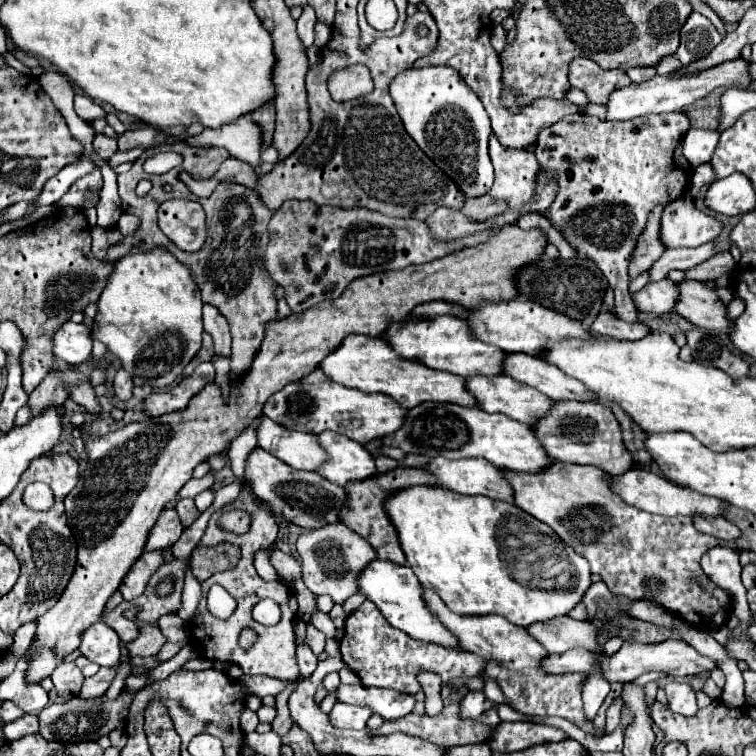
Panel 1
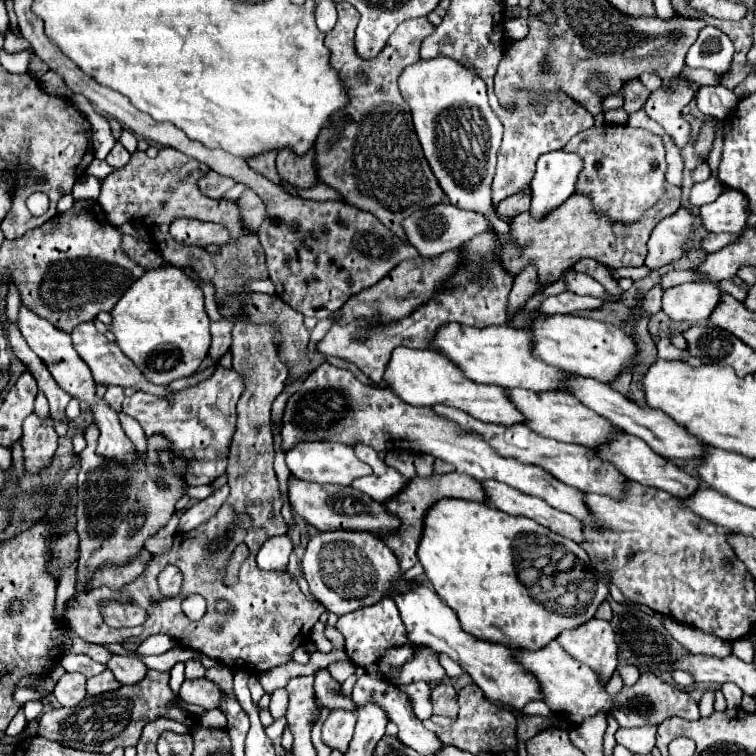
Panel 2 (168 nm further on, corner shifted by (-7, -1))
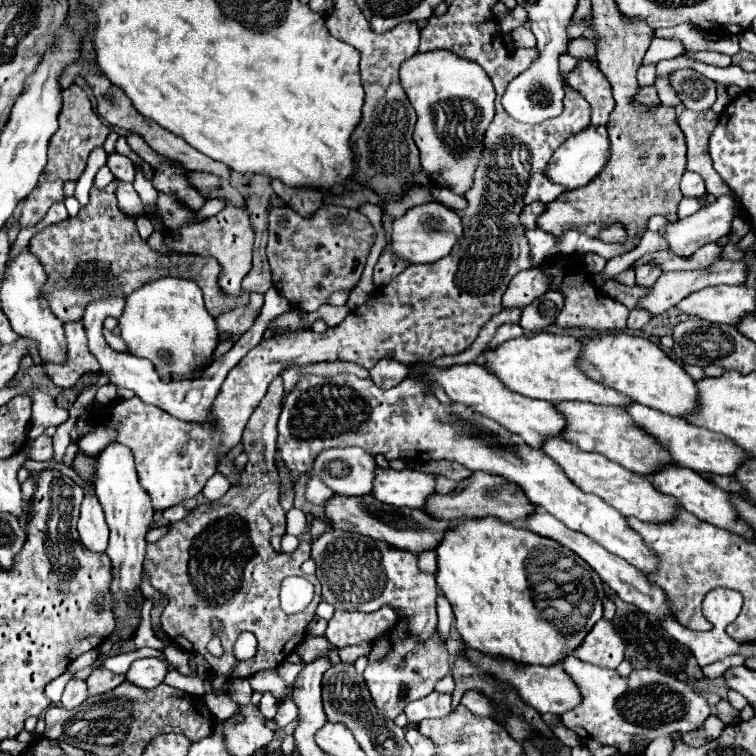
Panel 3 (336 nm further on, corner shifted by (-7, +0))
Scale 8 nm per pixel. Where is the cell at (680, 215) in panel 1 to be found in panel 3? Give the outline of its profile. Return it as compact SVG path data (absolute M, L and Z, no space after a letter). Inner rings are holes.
M640 265L636 269L636 283L642 287L652 287L656 283L656 279L660 277L660 267L658 265Z

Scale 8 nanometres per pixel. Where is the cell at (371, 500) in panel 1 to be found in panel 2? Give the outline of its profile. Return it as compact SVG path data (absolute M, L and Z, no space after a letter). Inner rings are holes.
M458 472L434 474L434 476L428 476L428 478L416 476L412 480L412 486L408 486L408 490L404 490L404 494L400 494L400 498L392 498L392 502L386 502L388 512L400 516L402 526L398 528L396 534L384 536L382 540L398 556L400 568L404 572L410 570L418 562L416 550L418 550L418 544L420 544L420 538L422 538L424 516L442 498L462 498L462 500L472 500L472 502L486 502L486 494L484 494L484 488L480 486L480 482L476 478L472 478L472 476L468 476L468 474L458 474Z

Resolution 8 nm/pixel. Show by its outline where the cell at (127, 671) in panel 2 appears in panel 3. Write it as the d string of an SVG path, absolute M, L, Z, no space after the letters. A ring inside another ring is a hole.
M136 659L126 673L126 681L132 681L132 685L142 689L154 689L162 683L166 671L168 669L160 659Z

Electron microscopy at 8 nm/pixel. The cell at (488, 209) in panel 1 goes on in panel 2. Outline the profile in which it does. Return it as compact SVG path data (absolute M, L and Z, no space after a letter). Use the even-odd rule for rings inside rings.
M516 194L516 196L506 198L504 202L500 202L500 206L496 208L496 212L504 214L504 216L510 216L510 218L516 218L518 214L526 212L528 208L530 208L530 196Z

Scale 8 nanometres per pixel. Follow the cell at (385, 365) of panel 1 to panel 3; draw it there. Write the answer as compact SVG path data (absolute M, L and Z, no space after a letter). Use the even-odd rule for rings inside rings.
M414 363L410 365L410 375L420 379L426 389L434 391L436 387L442 387L450 401L468 405L470 409L476 409L476 413L484 413L486 417L498 421L502 427L508 431L520 435L530 447L540 447L542 439L546 437L556 437L560 429L564 429L564 417L552 409L554 405L548 401L532 401L520 393L508 391L490 371L476 363L466 363L466 365L452 365L448 369L428 365L428 363Z

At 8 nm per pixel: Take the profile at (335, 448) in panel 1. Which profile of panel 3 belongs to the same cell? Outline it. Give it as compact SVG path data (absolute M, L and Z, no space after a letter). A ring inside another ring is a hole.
M376 467L372 495L394 507L422 509L428 495L434 493L434 477L422 471L396 471Z

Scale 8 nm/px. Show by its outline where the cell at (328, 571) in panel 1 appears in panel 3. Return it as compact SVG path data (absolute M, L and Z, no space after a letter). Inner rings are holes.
M328 531L312 541L310 557L316 563L316 577L322 583L322 597L334 609L372 613L382 605L390 605L400 611L400 617L410 619L410 631L416 641L424 643L436 633L438 587L434 575L418 571L414 553L358 533Z

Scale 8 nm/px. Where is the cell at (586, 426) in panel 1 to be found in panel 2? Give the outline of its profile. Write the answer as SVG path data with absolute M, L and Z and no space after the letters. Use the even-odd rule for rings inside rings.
M624 432L624 438L616 438L616 442L612 442L612 446L608 446L608 450L596 450L596 452L600 454L600 458L604 458L604 460L612 462L614 466L618 466L618 470L626 478L630 478L634 482L640 482L644 486L660 488L660 490L664 490L664 492L668 492L676 498L688 498L698 490L698 478L686 474L676 464L672 464L672 460L662 458L660 454L652 452L652 448L644 440L640 440L636 436L630 436L626 432Z

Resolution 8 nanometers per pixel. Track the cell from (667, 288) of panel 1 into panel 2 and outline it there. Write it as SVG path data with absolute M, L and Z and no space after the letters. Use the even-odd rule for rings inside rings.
M690 282L668 288L662 296L662 310L676 322L708 320L722 302L722 290L710 282Z

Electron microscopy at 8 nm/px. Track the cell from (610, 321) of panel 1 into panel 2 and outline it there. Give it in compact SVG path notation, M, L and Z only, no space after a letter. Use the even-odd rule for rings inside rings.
M660 338L658 340L658 358L660 360L668 360L668 362L672 362L672 360L684 360L684 352L674 348L668 338Z

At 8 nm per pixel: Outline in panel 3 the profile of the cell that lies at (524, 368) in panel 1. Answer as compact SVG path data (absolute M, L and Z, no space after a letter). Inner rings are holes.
M632 401L632 405L624 405L624 411L632 417L632 421L636 421L636 425L640 425L640 429L644 429L646 433L652 433L652 437L656 437L656 441L660 441L660 445L664 445L664 449L672 453L672 461L680 467L694 469L696 473L702 473L702 475L704 473L732 475L740 467L740 463L748 459L748 455L722 433L714 433L702 427L690 425L686 419L658 413L656 409L648 409L646 405L640 405L636 401Z

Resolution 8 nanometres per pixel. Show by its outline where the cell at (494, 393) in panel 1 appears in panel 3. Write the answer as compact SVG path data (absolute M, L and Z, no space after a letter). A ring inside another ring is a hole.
M560 401L554 407L560 407L560 413L566 419L566 427L560 431L560 437L568 443L578 445L582 451L602 453L614 463L640 475L650 475L658 465L672 463L668 451L660 443L656 443L646 431L638 429L622 407L604 407L586 401Z

